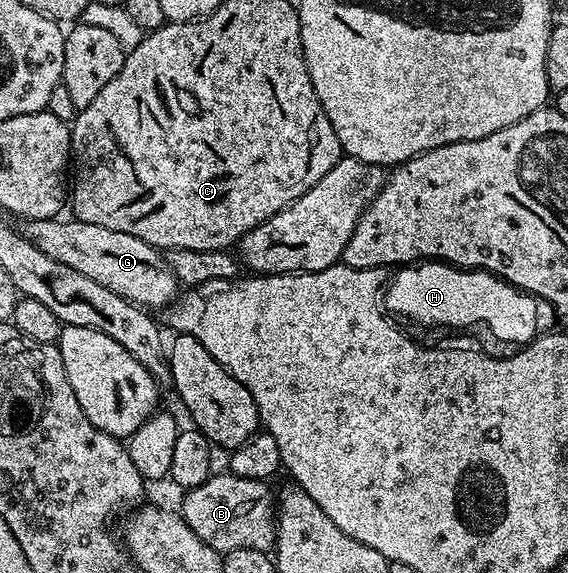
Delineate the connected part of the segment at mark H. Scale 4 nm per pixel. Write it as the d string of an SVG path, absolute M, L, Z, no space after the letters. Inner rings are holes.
M442 261L403 266L396 272L383 292L383 306L390 315L397 313L427 326L471 326L481 322L495 339L515 344L511 346L528 344L539 334L540 301L489 272L458 269Z

